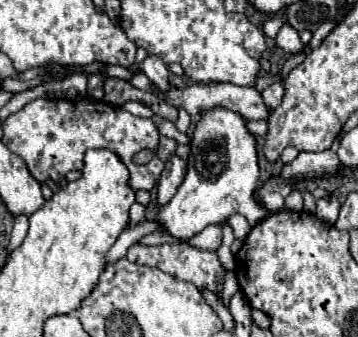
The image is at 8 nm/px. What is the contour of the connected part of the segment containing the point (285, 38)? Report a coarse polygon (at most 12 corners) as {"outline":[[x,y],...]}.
{"outline":[[283,22],[275,40],[285,52],[299,52],[303,44],[289,22]]}

